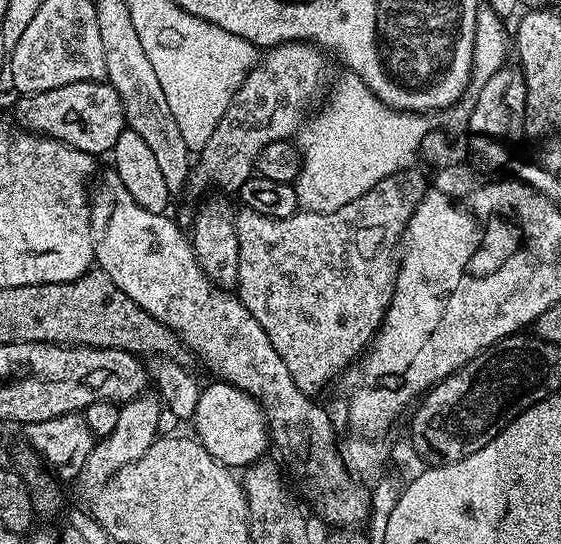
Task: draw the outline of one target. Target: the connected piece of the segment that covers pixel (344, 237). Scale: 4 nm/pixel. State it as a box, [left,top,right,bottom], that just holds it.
[236,166,429,394]

